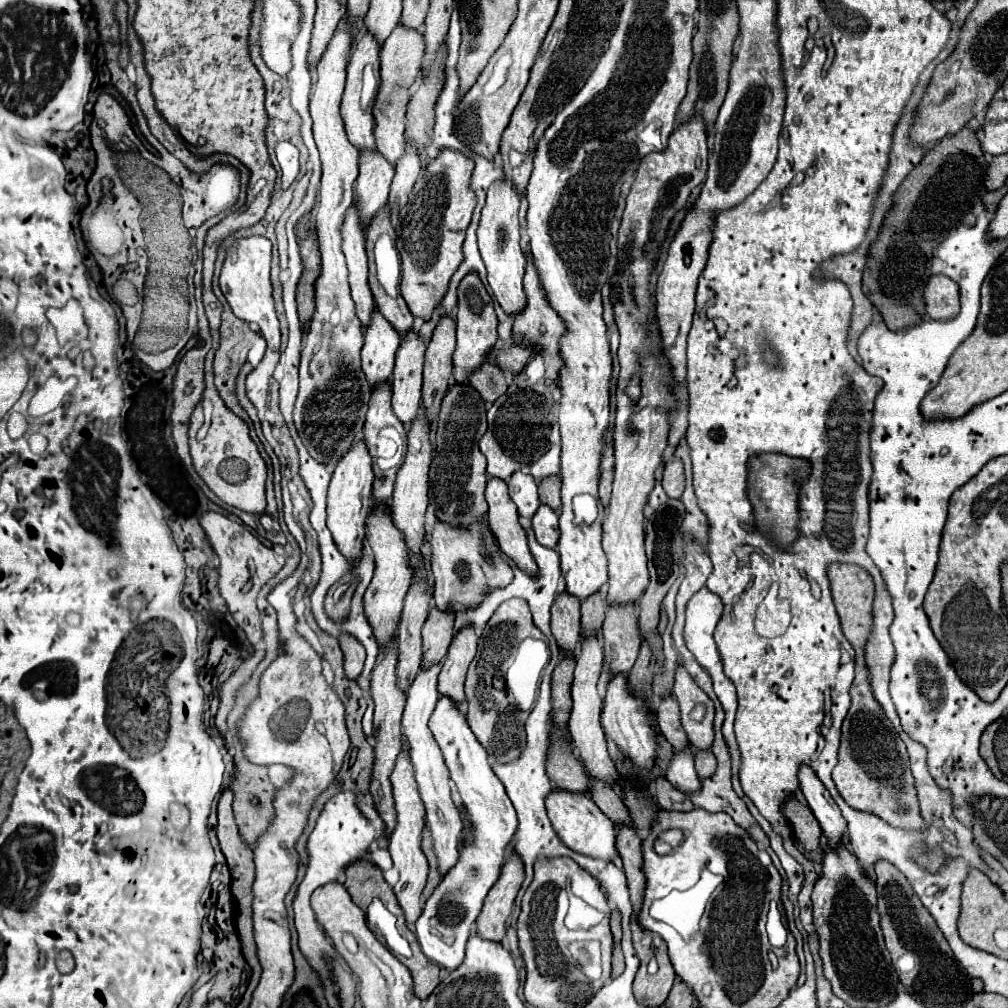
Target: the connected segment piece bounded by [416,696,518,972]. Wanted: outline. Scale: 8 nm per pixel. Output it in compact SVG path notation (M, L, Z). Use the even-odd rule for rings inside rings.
M440 696L436 710L430 718L430 730L444 754L450 778L454 780L472 822L472 832L468 842L460 848L458 864L448 872L448 876L442 878L434 894L426 900L422 916L416 922L416 936L422 952L428 956L428 960L452 972L464 960L464 946L470 938L472 924L476 922L482 910L482 902L488 890L500 876L506 846L510 844L516 832L518 820L514 806L504 790L504 784L500 784L500 780L488 764L488 754L468 728L464 714L456 708L456 704L450 698ZM432 928L436 932L432 932Z

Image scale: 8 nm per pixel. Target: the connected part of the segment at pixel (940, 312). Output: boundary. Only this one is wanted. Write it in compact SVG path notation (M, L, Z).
M942 274L930 276L924 288L924 304L926 304L926 314L934 320L954 318L960 310L958 284Z

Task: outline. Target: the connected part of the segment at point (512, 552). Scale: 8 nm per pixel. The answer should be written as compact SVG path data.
M490 478L486 486L488 500L488 524L496 532L502 552L528 576L536 576L536 562L530 554L526 532L518 522L518 510L508 496L508 486L500 478Z

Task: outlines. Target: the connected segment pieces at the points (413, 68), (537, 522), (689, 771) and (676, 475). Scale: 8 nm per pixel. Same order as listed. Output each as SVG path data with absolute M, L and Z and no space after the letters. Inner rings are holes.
M402 24L394 28L390 38L380 50L380 90L374 102L374 136L376 148L386 156L390 164L396 164L404 154L404 128L406 128L406 104L410 100L410 86L416 80L420 60L424 54L424 38L420 32L408 30Z
M542 504L532 518L532 528L534 528L538 544L542 544L546 548L556 548L560 530L558 530L558 514L554 510L550 510L548 506Z
M688 744L684 750L674 750L670 766L666 770L666 778L672 786L676 786L680 792L688 794L700 788L700 778L694 772L694 750L692 744Z
M672 458L664 468L662 486L670 498L680 498L684 492L684 468L678 458Z

